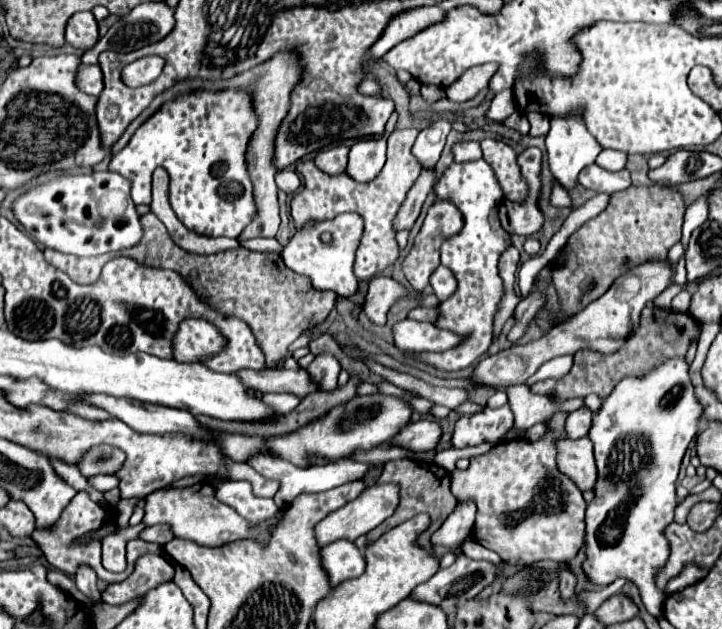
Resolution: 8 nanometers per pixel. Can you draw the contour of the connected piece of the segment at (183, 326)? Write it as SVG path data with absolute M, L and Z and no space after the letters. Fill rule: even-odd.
M186 318L180 322L172 342L172 358L176 362L206 362L226 348L224 334L206 318Z

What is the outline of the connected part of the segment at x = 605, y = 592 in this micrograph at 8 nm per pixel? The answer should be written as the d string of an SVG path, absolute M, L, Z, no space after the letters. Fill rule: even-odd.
M618 578L618 580L612 582L610 586L598 590L598 592L582 592L582 594L578 594L578 598L580 598L580 602L584 602L584 606L586 606L588 612L594 612L606 598L622 592L624 584L626 584L626 580L624 580L624 578Z

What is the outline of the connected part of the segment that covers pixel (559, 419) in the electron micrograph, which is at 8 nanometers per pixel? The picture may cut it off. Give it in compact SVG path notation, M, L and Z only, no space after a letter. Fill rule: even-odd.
M556 412L548 418L546 426L550 428L542 438L538 438L536 442L528 442L528 440L512 440L512 442L502 442L498 446L494 446L490 452L482 454L482 456L476 456L470 460L470 468L468 470L454 470L452 472L452 492L458 500L476 500L476 506L478 506L478 514L476 514L476 524L474 524L474 536L476 540L486 546L488 550L494 550L500 558L502 558L502 564L512 564L512 566L524 566L524 564L530 564L530 562L536 562L536 560L554 560L554 562L568 562L572 560L578 550L582 548L582 542L584 542L584 510L586 510L586 502L582 498L582 492L574 486L574 482L560 474L558 472L558 466L556 466L556 440L560 438L566 438L566 432L564 432L564 422L566 422L566 412Z

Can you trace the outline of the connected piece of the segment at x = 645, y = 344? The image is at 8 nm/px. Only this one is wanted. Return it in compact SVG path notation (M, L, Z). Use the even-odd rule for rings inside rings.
M646 306L642 310L640 326L626 338L626 346L622 350L616 350L614 354L598 354L596 350L578 350L574 354L574 364L572 370L560 378L560 380L542 380L532 384L532 392L536 394L546 394L546 396L562 396L562 398L584 398L586 394L598 394L602 398L610 396L614 386L624 378L624 376L640 376L652 370L656 364L664 362L666 358L674 356L684 356L688 350L688 344L692 338L700 336L700 326L690 314L676 314L676 312L664 312L656 306Z

